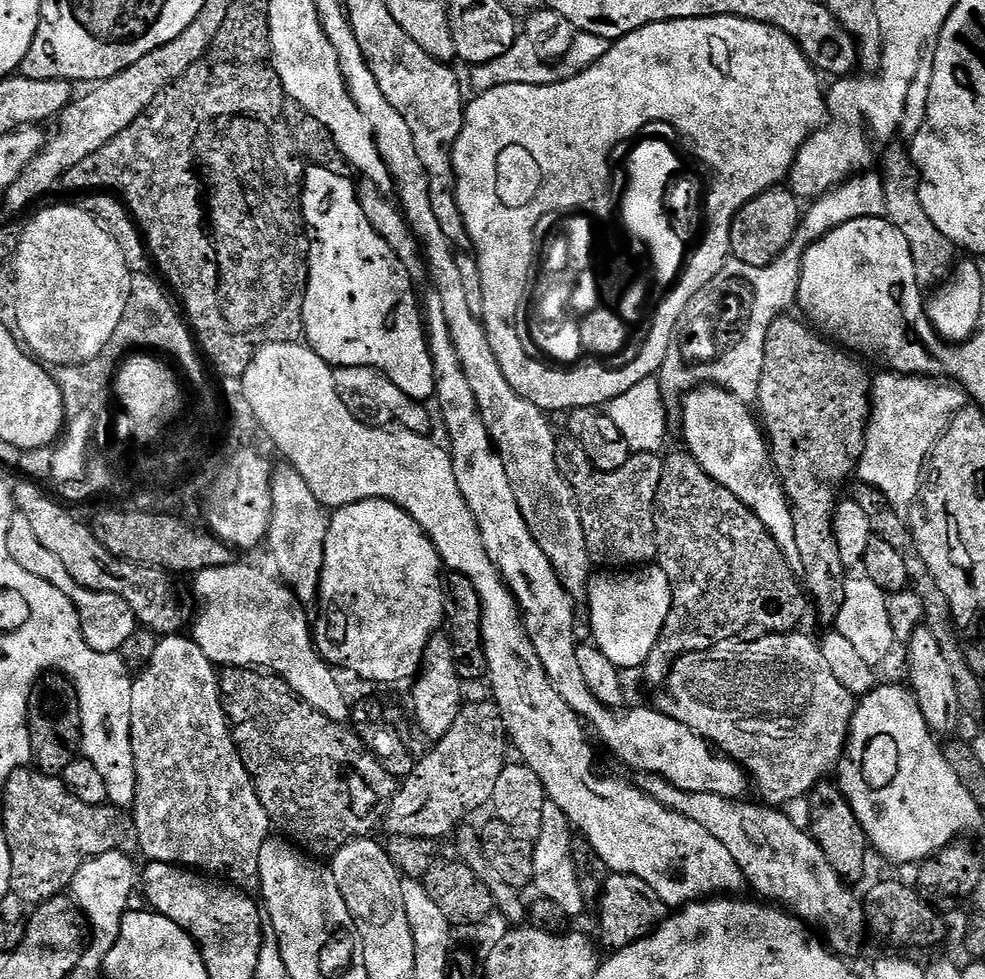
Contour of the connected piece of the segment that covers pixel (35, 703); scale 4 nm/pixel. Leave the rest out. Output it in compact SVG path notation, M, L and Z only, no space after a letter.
M45 674L37 680L28 699L28 733L32 747L32 764L39 772L59 777L81 755L84 735L80 725L80 704L76 700L76 688L67 676Z

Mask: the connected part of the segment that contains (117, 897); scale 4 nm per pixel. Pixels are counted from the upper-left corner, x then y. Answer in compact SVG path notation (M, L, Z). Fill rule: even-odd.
M123 852L104 853L85 861L72 880L70 896L83 919L92 923L92 932L100 944L107 945L110 937L119 929L120 920L129 911L128 899L132 887L138 884L138 868L132 865L133 857Z

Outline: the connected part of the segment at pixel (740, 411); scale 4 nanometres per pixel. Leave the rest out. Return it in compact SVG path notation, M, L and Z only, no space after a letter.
M699 386L683 399L678 418L684 431L683 447L688 455L696 459L698 466L702 466L714 482L726 486L738 502L754 513L758 522L762 522L762 526L766 526L768 533L776 539L776 545L781 550L791 549L794 534L792 508L772 466L768 441L753 409L724 388Z

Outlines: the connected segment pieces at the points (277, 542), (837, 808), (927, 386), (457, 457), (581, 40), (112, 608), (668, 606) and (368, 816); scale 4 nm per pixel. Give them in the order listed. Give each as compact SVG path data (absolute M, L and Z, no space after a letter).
M284 462L272 474L272 513L268 523L266 549L276 563L279 579L287 584L297 601L305 602L320 590L320 575L324 565L329 509L314 498L302 474Z
M825 778L812 787L806 797L808 804L808 824L811 836L818 842L822 854L826 854L826 862L845 882L853 882L864 872L868 864L870 845L866 830L862 830L862 822L858 822L858 814L850 806L839 783Z
M880 370L880 373L875 373L868 413L868 429L864 435L864 449L858 465L859 483L877 488L888 499L894 511L901 514L911 513L912 504L920 493L922 477L926 472L926 461L932 448L969 400L968 393L955 382L945 382L943 379L927 376L905 376L891 370Z
M438 307L431 308L426 312L426 335L436 379L434 400L440 403L440 416L448 431L447 443L450 445L454 478L480 532L482 546L490 562L516 600L524 623L524 633L538 654L538 662L542 664L546 678L550 678L562 702L574 710L574 714L591 729L594 736L596 731L595 739L600 739L636 774L661 776L666 782L678 786L678 790L694 794L716 794L727 800L744 800L750 789L748 773L739 764L717 752L708 741L694 734L694 730L665 716L655 707L616 711L607 708L598 702L598 698L594 698L594 694L590 694L590 686L586 686L582 670L578 670L573 597L560 584L546 554L538 550L538 542L534 542L522 518L522 510L518 510L518 502L514 498L510 478L506 478L500 453L486 430L486 422L482 422L478 402L474 402L474 390L470 390L470 381L466 379L466 374L462 374L462 362L458 362L458 350L454 350L446 319Z
M577 32L571 50L562 59L549 62L538 58L531 42L523 38L517 38L514 46L510 46L510 50L506 50L506 54L502 54L502 58L494 58L494 62L478 64L471 69L473 88L471 91L479 94L486 90L494 90L498 86L510 86L511 84L529 84L530 86L556 84L560 80L568 80L572 76L577 76L582 70L594 66L594 62L606 58L606 54L612 49L612 45L613 41L601 38L599 34Z
M21 512L12 513L10 530L6 534L6 546L10 550L10 558L14 558L14 562L18 562L22 570L34 574L34 578L42 578L42 582L50 582L50 586L62 590L62 594L66 594L66 598L74 602L82 626L82 638L86 638L86 646L90 646L90 650L120 652L123 644L135 634L138 621L130 606L126 606L122 598L109 592L95 592L78 586L78 582L70 578L66 566L62 566L62 562L58 562L58 558L54 558L54 554L50 554L50 550L46 550L46 546L42 546L38 538L34 538L34 530L30 530L30 522Z
M640 566L635 570L616 570L613 576L589 575L586 589L588 600L588 620L592 623L592 636L596 647L614 662L614 666L621 670L627 668L639 669L646 661L650 650L654 650L654 642L662 634L662 626L672 609L672 590L666 574L659 566Z
M224 668L219 673L220 698L221 706L228 717L228 723L231 724L232 738L236 743L238 754L241 756L242 762L245 764L246 770L252 779L254 790L257 791L258 798L261 799L262 806L265 807L266 814L269 815L271 823L281 828L283 835L287 837L291 843L297 848L311 854L316 858L331 858L342 846L349 844L351 840L357 839L372 824L372 815L377 812L381 806L387 805L398 787L397 777L386 774L386 770L382 770L382 766L378 762L378 758L374 758L372 753L365 744L360 741L359 736L348 724L339 724L330 718L326 718L326 714L322 714L318 710L314 710L314 706L310 706L305 702L299 694L294 691L288 683L280 679L279 676L267 671L257 670L254 668Z

